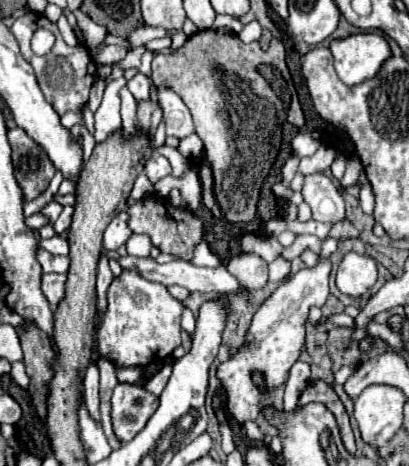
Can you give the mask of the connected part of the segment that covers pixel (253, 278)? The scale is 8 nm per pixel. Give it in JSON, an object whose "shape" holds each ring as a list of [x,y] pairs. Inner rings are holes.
{"shape":[[[241,252],[229,258],[225,268],[239,280],[239,286],[243,290],[259,290],[267,284],[267,264],[257,254]]]}

